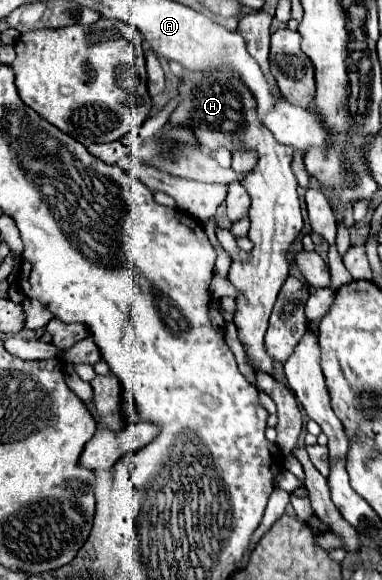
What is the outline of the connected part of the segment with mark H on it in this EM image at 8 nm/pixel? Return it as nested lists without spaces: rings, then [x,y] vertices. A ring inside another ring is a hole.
[[[186,71],[184,79],[178,85],[178,95],[180,95],[180,101],[172,111],[172,115],[168,117],[168,123],[172,127],[182,125],[182,127],[194,129],[194,137],[198,145],[208,147],[210,151],[216,151],[226,145],[230,151],[258,153],[258,165],[252,169],[252,173],[248,173],[242,179],[242,185],[246,187],[252,199],[248,237],[254,243],[254,247],[250,251],[248,261],[232,261],[228,281],[240,293],[236,297],[234,325],[238,329],[238,339],[248,355],[248,363],[254,367],[254,371],[270,373],[270,369],[274,367],[274,361],[266,357],[262,341],[268,327],[270,311],[276,303],[276,295],[288,277],[288,259],[286,259],[288,249],[292,247],[292,243],[296,241],[304,225],[302,213],[300,213],[300,201],[296,193],[298,183],[290,167],[294,149],[274,139],[268,127],[258,119],[254,95],[230,71],[226,73],[224,71],[210,71],[210,73]]]

